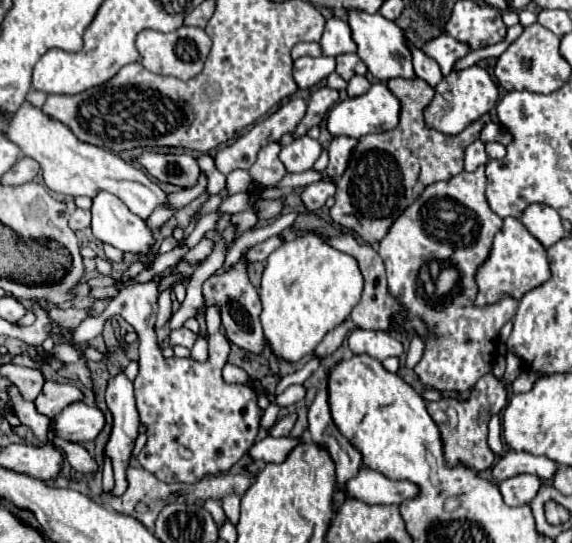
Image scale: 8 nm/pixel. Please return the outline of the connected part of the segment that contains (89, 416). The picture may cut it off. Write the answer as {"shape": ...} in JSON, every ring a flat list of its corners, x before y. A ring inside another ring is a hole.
{"shape":[[72,403,58,417,52,419,58,437,68,441,94,441,104,429,104,413,96,405]]}

